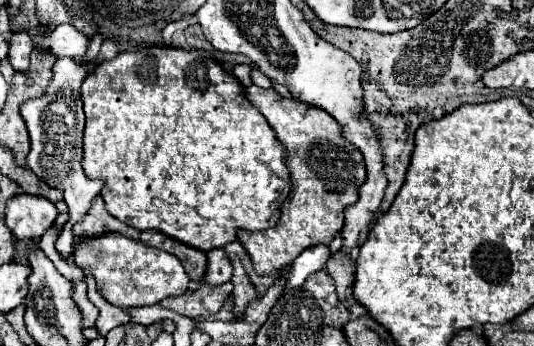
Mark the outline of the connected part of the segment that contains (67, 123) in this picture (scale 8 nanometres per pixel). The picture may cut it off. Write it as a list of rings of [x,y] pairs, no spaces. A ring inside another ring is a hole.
[[[57,57],[53,65],[53,79],[49,81],[43,95],[37,99],[27,99],[19,107],[21,117],[29,129],[29,137],[31,137],[31,151],[27,157],[29,169],[37,177],[45,179],[49,187],[57,187],[59,191],[63,191],[65,203],[69,205],[69,221],[61,230],[61,236],[55,244],[56,250],[64,261],[72,254],[73,225],[77,223],[77,219],[81,219],[81,215],[85,215],[91,201],[99,195],[103,187],[99,179],[89,179],[81,167],[83,125],[85,125],[83,103],[81,103],[81,81],[85,79],[87,73],[89,73],[87,63],[69,59],[69,57]]]

